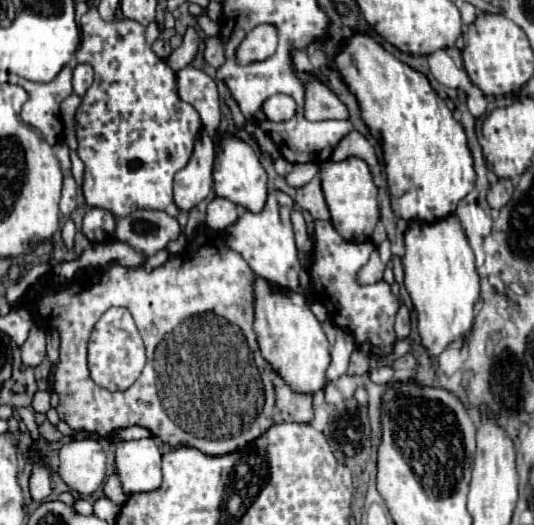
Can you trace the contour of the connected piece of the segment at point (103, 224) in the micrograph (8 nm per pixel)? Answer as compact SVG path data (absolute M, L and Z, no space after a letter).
M90 208L84 216L82 230L88 236L88 240L112 240L110 232L114 232L114 214L102 210L102 208Z

